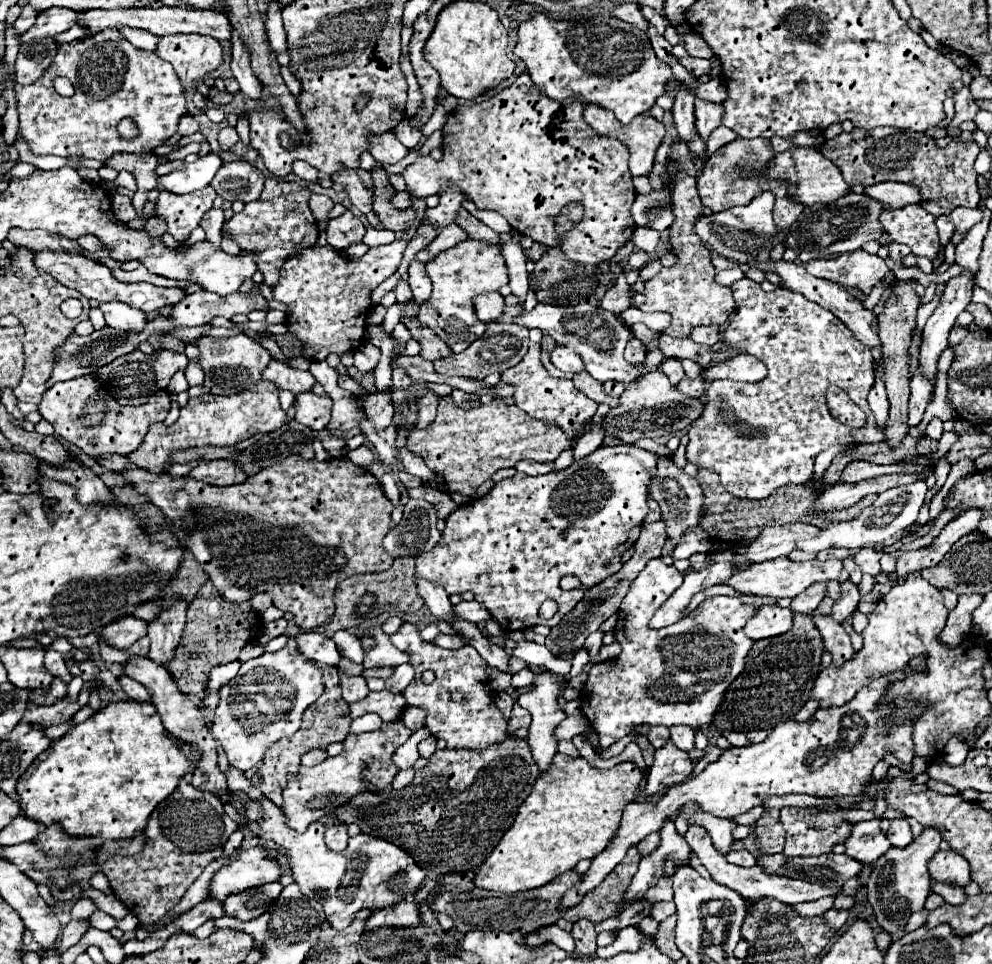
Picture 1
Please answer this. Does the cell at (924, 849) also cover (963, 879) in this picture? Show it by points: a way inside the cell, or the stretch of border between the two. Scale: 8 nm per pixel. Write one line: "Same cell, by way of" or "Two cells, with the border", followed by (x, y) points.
Two cells, with the border (932, 881), (927, 866), (929, 860), (931, 858), (934, 858), (934, 855), (940, 849)

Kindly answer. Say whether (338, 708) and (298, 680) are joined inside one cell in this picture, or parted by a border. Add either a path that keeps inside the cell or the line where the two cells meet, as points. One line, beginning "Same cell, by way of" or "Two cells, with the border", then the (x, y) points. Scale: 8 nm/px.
Two cells, with the border (265, 754), (281, 738), (292, 736), (295, 732), (299, 731), (303, 712), (317, 702), (321, 694), (323, 694), (324, 686), (321, 670)

